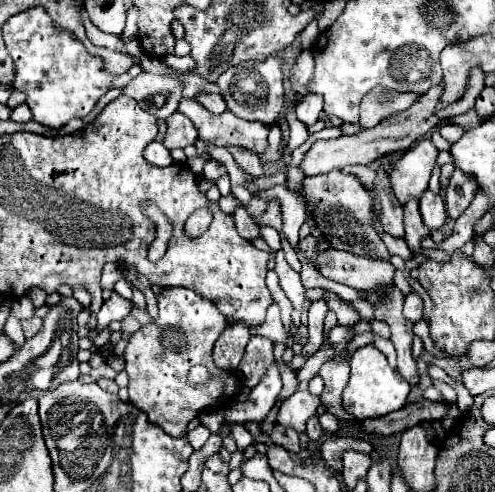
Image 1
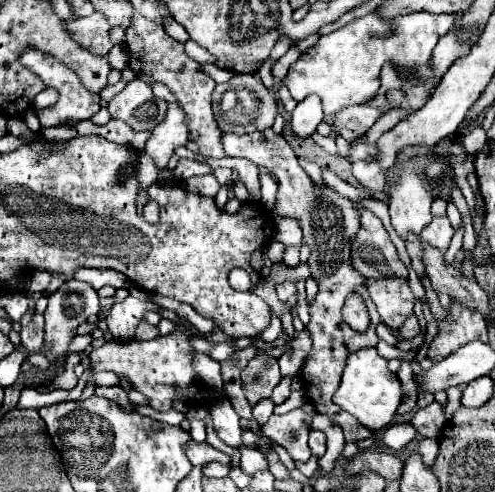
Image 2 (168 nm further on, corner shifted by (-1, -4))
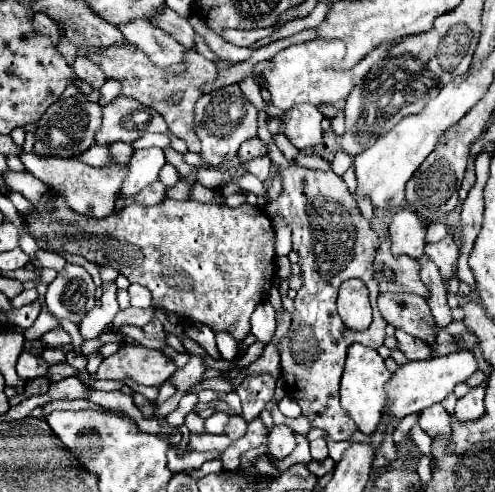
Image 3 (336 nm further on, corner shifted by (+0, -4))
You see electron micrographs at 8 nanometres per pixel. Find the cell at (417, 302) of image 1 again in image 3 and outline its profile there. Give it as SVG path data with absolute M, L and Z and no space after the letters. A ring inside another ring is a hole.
M396 331L396 339L398 339L398 349L408 357L408 359L414 359L414 361L420 361L420 359L430 359L432 357L432 349L418 341L416 337L410 337L408 333L402 333L402 331Z

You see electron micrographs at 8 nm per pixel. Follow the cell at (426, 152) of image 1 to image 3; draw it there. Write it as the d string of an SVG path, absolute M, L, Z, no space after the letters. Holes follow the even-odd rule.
M404 207L394 215L388 233L392 241L392 253L396 257L398 255L408 255L414 259L422 257L426 227L420 223L418 215L410 207Z

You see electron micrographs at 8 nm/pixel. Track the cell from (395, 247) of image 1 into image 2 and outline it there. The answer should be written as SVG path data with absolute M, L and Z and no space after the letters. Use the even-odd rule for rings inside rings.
M426 274L421 278L421 282L425 288L426 298L433 317L437 321L441 321L441 319L444 319L445 315L447 315L447 309L440 304L438 296L433 290L430 279Z

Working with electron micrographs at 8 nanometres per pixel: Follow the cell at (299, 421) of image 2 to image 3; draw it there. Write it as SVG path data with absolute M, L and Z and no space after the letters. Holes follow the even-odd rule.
M272 427L272 439L268 435L268 453L274 459L288 457L296 447L296 437L290 427Z

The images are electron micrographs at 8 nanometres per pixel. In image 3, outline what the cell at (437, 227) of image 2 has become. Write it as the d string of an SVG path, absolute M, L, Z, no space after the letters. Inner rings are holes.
M448 235L446 239L442 239L440 243L426 245L424 253L436 263L436 267L440 269L444 281L450 281L450 279L456 277L454 267L456 267L456 259L458 259L458 245L452 239L452 235Z

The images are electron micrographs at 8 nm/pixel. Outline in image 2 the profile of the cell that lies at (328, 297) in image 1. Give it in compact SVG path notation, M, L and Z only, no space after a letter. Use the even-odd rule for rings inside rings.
M273 129L253 131L253 133L245 133L245 135L223 133L221 141L223 141L225 155L249 159L255 165L265 167L277 179L279 193L277 193L275 213L277 215L287 215L287 217L297 217L301 221L301 227L303 227L303 241L311 247L309 267L311 267L311 275L319 283L319 293L313 299L313 303L309 305L311 321L309 321L307 329L309 329L311 339L313 339L313 351L307 355L305 365L301 369L305 397L315 405L315 409L319 413L327 415L333 423L337 423L343 429L345 441L367 439L367 437L371 437L371 431L363 429L363 425L359 425L359 421L355 421L355 417L351 417L347 411L343 411L339 405L335 405L331 401L335 389L339 387L341 373L345 369L347 357L353 351L359 351L363 347L375 347L377 341L379 341L377 335L375 335L375 327L381 323L379 313L375 311L375 305L367 295L367 289L363 285L363 275L357 273L351 267L351 239L355 237L355 233L359 229L359 213L353 207L353 203L345 197L343 197L343 203L339 203L339 211L337 211L337 207L321 207L321 203L325 199L335 197L335 191L331 191L329 187L327 189L315 189L309 175L299 165L297 155L289 147L289 143L281 135L273 133ZM351 293L359 293L363 297L363 301L369 309L369 315L371 315L371 325L363 333L347 327L347 323L341 317L343 303Z

